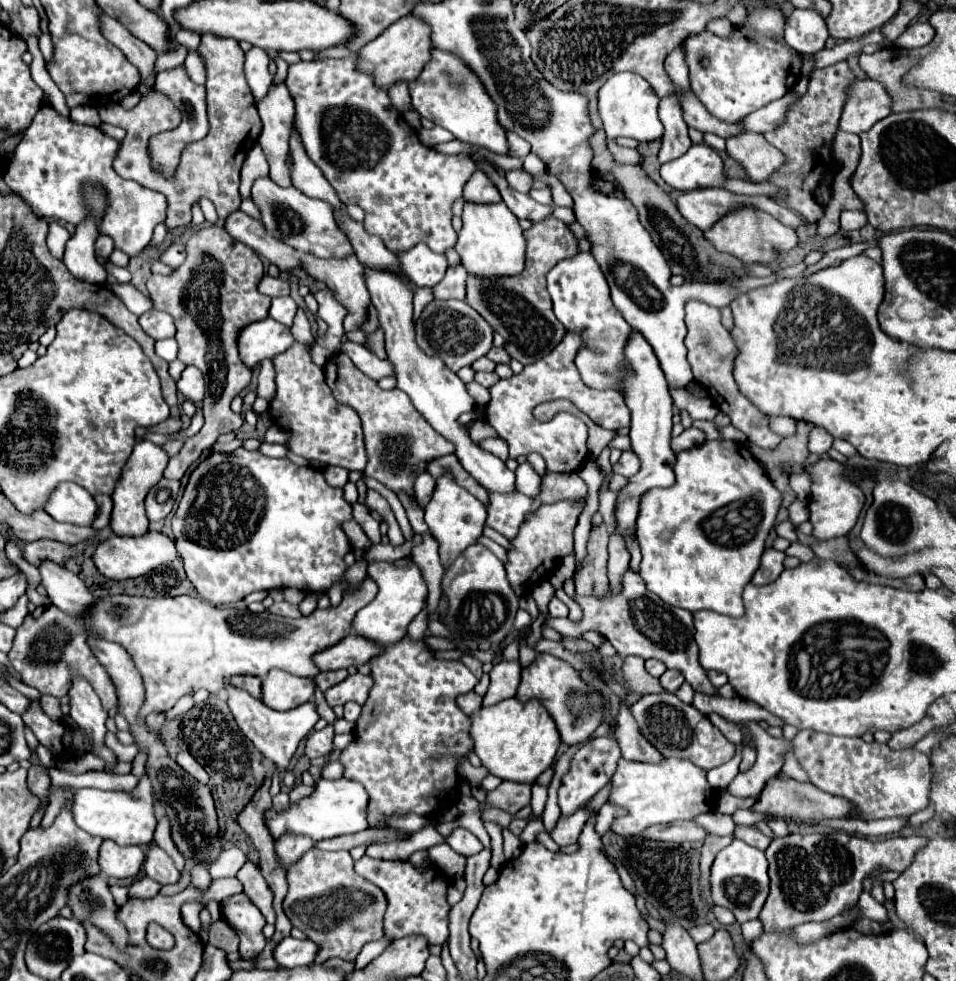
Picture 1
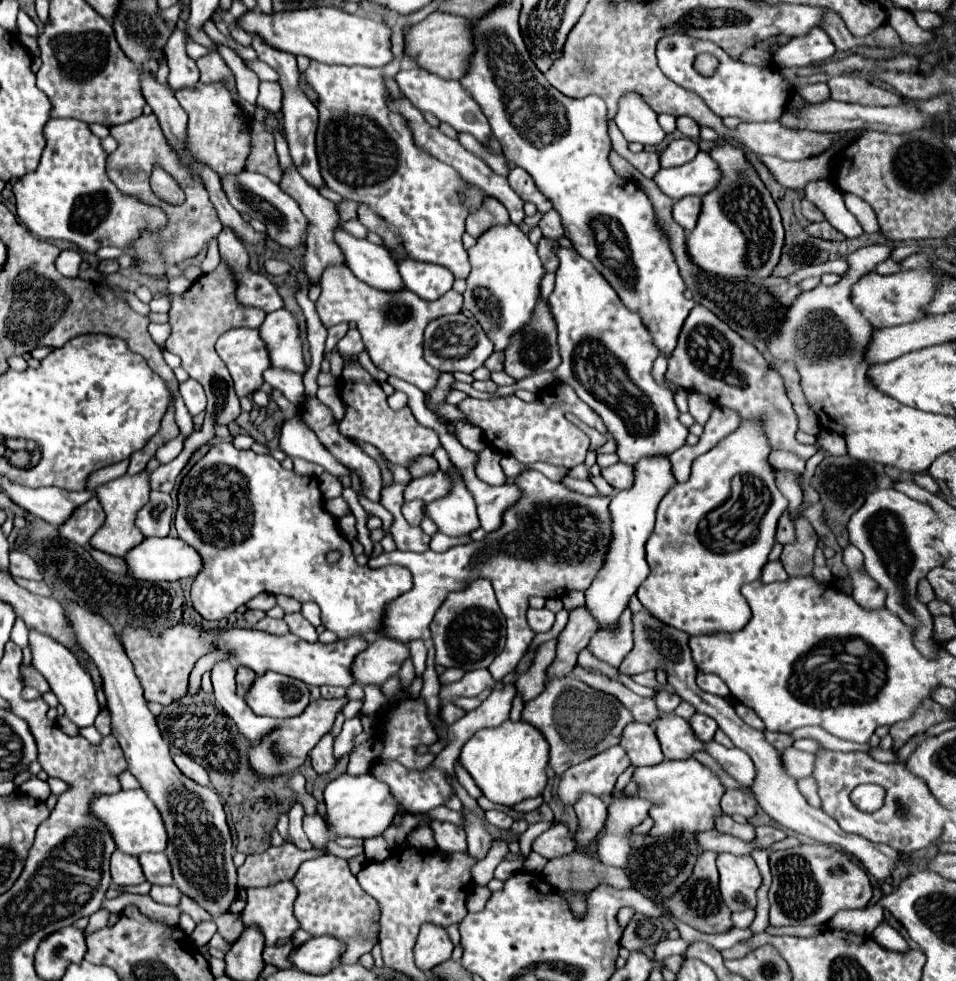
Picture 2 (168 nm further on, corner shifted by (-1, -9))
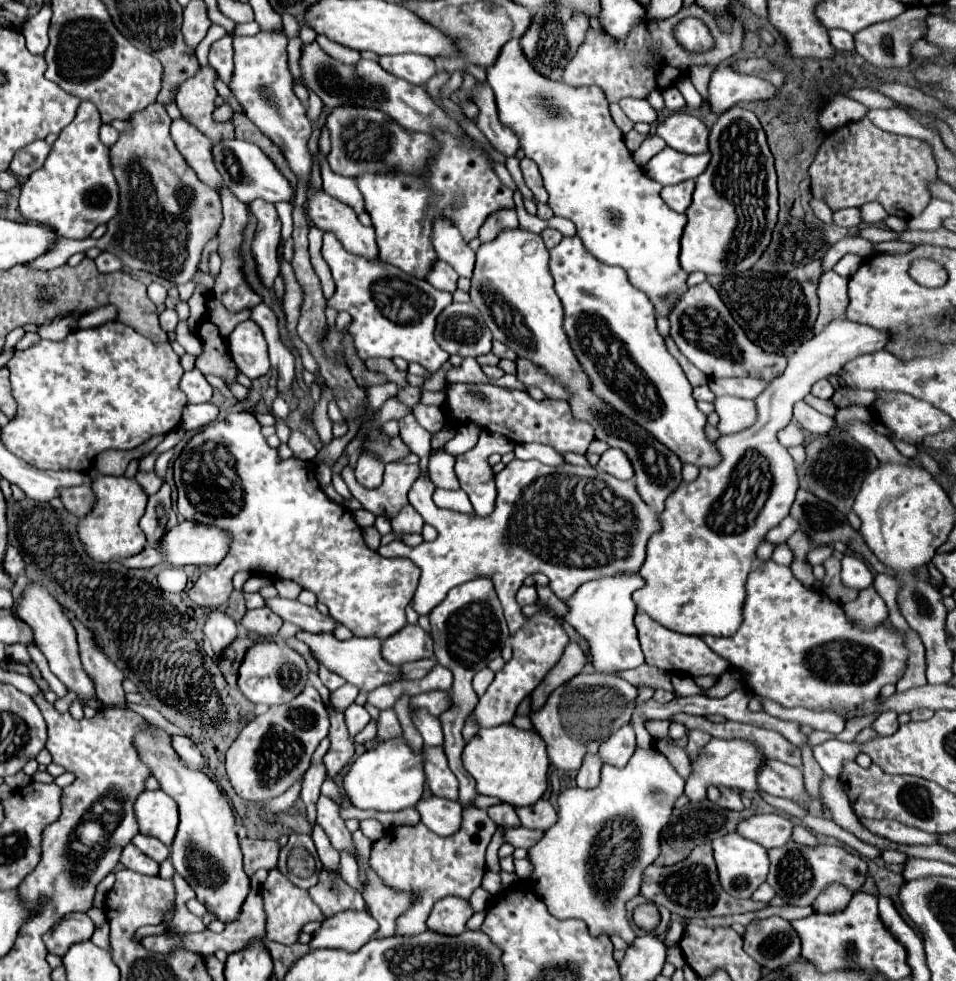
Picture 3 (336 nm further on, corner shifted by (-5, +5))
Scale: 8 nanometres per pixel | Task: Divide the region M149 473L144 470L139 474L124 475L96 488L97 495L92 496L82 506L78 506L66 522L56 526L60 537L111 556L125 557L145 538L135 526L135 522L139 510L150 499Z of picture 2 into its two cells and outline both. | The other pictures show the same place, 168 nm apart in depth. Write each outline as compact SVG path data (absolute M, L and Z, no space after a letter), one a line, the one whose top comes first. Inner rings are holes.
M144 470L139 474L124 475L96 488L97 499L105 511L106 518L101 528L91 536L88 548L94 548L115 557L125 557L132 548L143 542L145 536L135 526L135 522L139 510L150 499L149 473Z
M95 495L82 506L78 506L70 518L60 526L56 526L56 529L63 539L87 546L91 536L101 528L105 518L105 511Z

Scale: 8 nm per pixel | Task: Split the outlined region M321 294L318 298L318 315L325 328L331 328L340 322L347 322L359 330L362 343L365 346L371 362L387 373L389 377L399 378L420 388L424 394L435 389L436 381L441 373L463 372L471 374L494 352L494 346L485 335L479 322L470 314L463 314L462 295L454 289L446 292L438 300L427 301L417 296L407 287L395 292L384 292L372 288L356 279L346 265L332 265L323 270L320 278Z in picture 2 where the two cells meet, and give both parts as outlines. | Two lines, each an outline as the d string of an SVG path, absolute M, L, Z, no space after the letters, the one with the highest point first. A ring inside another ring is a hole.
M346 265L328 266L323 270L319 281L321 294L317 309L325 328L347 322L359 330L365 350L379 370L389 377L413 384L426 395L431 389L435 389L441 372L429 365L424 358L424 330L432 320L440 316L462 313L464 300L461 294L451 289L438 300L427 301L407 287L395 292L380 291L356 279Z
M452 314L440 316L436 320L432 320L424 330L424 358L429 365L436 368L441 373L463 372L471 374L480 366L483 366L485 360L494 352L494 346L485 335L483 328L479 322L470 314Z

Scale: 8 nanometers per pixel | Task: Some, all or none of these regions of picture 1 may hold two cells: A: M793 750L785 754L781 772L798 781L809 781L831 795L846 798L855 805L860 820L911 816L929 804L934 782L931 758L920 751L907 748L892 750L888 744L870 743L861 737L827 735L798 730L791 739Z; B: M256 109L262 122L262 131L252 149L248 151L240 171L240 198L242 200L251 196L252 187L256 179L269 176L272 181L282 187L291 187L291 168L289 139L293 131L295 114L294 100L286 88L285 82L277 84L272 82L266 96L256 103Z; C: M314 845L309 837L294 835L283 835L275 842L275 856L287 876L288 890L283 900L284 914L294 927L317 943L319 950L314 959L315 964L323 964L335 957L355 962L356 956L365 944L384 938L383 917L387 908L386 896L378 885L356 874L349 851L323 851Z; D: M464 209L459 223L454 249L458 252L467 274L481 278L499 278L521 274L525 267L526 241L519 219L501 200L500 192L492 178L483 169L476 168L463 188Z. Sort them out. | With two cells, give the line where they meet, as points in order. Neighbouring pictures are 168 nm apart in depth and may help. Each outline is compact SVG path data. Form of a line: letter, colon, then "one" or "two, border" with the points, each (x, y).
A: two, border (793, 750), (792, 752), (797, 762), (809, 780)
B: two, border (257, 141), (269, 166), (269, 175)
C: two, border (313, 847), (299, 859), (286, 872)
D: two, border (465, 200), (486, 203), (500, 200)

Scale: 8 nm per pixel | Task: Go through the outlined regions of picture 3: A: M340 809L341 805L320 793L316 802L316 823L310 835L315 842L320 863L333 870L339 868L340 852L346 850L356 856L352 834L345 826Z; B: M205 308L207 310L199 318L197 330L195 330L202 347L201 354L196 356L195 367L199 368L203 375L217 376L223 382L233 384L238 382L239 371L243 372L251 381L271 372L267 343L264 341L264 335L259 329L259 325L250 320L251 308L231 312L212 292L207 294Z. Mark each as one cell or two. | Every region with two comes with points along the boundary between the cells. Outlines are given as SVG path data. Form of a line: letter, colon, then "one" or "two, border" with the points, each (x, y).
A: two, border (315, 823), (322, 828), (330, 839), (330, 843), (339, 852)
B: two, border (249, 319), (247, 318), (238, 323), (227, 337), (230, 355), (234, 364), (240, 370)

